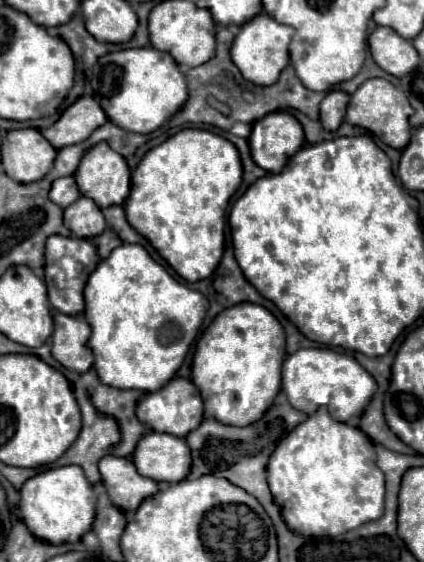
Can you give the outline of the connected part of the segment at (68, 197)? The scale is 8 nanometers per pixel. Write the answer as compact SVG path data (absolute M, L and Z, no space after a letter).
M60 177L60 179L56 179L52 183L50 201L54 201L56 205L60 205L62 209L66 209L78 197L80 197L80 191L78 191L78 185L76 185L74 177Z

